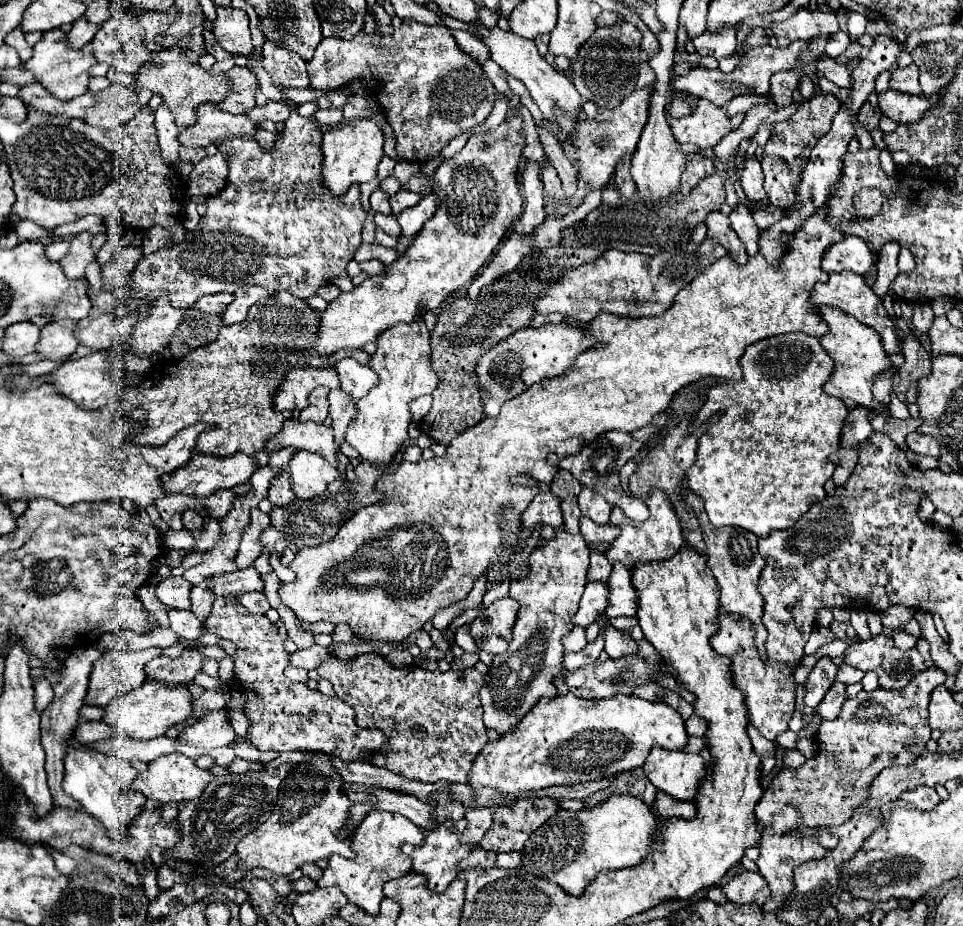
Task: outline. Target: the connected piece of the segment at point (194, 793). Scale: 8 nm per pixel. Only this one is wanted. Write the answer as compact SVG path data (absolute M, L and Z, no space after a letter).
M170 753L170 755L164 755L156 761L152 761L148 765L148 771L138 775L136 781L132 783L132 789L134 791L140 791L142 795L146 795L150 801L156 801L156 803L180 803L180 801L186 801L186 799L196 799L200 797L200 793L206 789L206 785L212 781L212 773L210 771L204 771L204 769L198 769L196 763L180 753Z

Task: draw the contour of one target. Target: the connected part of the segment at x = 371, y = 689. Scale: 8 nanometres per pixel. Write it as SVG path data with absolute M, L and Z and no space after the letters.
M364 653L364 655L358 655L350 661L340 661L336 657L328 657L320 667L318 667L318 673L320 677L328 679L336 691L336 697L342 699L344 703L348 703L354 713L356 713L356 723L360 727L366 727L366 729L380 729L384 731L384 735L388 737L388 743L376 751L370 761L376 765L376 767L386 767L388 771L394 771L398 775L404 775L408 779L414 779L414 781L424 781L424 783L438 783L438 781L448 781L448 783L468 783L468 771L471 770L472 761L476 759L476 755L484 749L484 745L488 743L488 735L486 735L486 727L482 723L482 703L480 703L480 689L484 687L484 675L480 671L476 671L474 667L470 669L460 669L460 671L446 671L442 673L440 669L436 671L428 671L428 669L422 669L422 667L416 667L416 665L408 665L408 667L400 667L400 669L394 669L382 655L378 653Z

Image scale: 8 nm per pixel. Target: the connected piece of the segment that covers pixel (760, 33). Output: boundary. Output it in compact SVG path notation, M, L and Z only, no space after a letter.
M756 27L747 36L747 38L745 39L745 42L750 47L765 46L765 45L768 45L768 41L767 41L766 36L767 36L766 32L765 32L765 30L763 28Z

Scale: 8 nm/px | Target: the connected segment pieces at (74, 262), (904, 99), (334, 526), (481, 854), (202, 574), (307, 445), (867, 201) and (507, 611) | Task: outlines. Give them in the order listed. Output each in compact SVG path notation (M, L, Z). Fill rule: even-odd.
M78 233L76 237L72 237L70 241L70 249L66 253L66 257L62 257L58 263L64 269L64 275L68 279L80 279L88 267L90 261L94 261L94 251L90 249L90 241L92 235L90 233Z
M888 89L886 93L878 95L882 115L888 115L896 123L912 123L918 121L928 109L940 105L940 95L924 97L924 95L908 95Z
M826 205L804 221L804 225L796 231L790 251L784 255L778 269L768 265L760 253L750 257L744 267L736 265L730 257L722 257L708 265L700 275L696 275L674 297L672 307L660 317L630 319L608 313L598 315L586 325L588 335L596 339L596 345L584 351L576 363L564 371L564 375L534 383L528 387L528 391L516 399L510 399L502 407L498 419L486 417L476 427L464 431L468 435L458 435L448 445L446 455L416 463L403 461L394 473L384 474L377 484L372 483L368 491L360 487L360 479L348 487L348 479L340 477L328 485L324 495L316 495L316 499L294 499L284 507L272 507L270 527L284 533L284 537L298 547L290 565L290 569L296 573L296 581L282 583L282 601L296 613L300 621L346 623L354 635L370 641L406 641L408 635L420 631L422 625L430 621L440 609L446 609L452 603L464 599L470 593L474 581L488 571L492 561L508 561L510 549L506 545L506 537L510 537L510 545L518 537L516 515L528 507L540 489L550 487L554 475L558 473L558 469L548 463L548 453L576 455L606 431L616 429L632 433L642 429L652 421L654 415L662 413L670 405L670 399L678 389L702 377L722 377L732 381L742 379L740 357L744 355L746 345L776 333L796 331L820 337L824 331L828 331L826 323L820 323L820 317L812 311L808 301L810 289L816 283L824 283L828 279L828 275L820 269L824 249L842 237L838 227L830 227L824 217ZM520 473L532 475L538 481L538 487L512 487L510 479ZM500 505L510 507L506 513L506 533L498 531L496 509Z
M476 847L470 855L468 855L468 859L464 859L462 863L458 863L458 871L464 871L464 869L472 869L472 867L484 867L484 869L488 869L488 867L494 867L496 865L496 853L494 851L486 851L486 849L482 849L482 847Z
M220 539L208 553L194 553L194 551L186 553L182 565L176 567L176 569L172 569L172 575L184 577L186 581L190 581L194 585L194 583L206 581L212 575L234 571L236 569L234 561L228 563L230 559L224 553L220 553L220 545L228 547L230 551L234 551L234 557L236 557L236 551L238 551L236 549L236 539Z
M288 419L280 433L276 433L272 439L266 441L264 449L268 453L274 453L282 447L294 447L294 449L306 449L312 453L322 455L328 463L334 467L338 465L336 461L336 445L334 445L334 435L330 427L324 427L314 421L298 421L298 419Z
M876 189L864 191L862 201L858 197L854 199L856 215L860 215L860 217L872 217L872 215L880 213L880 205L882 205L882 197L880 197L880 191L876 191Z
M498 599L472 621L470 635L476 639L482 651L490 655L500 655L508 649L518 609L520 605L516 599Z

